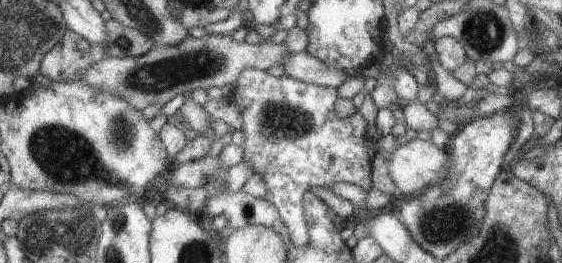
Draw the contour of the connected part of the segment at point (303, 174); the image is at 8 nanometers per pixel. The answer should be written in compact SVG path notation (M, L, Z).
M258 69L243 70L238 75L228 97L229 101L238 108L243 120L239 128L244 135L241 144L243 147L241 162L245 161L263 180L266 190L264 200L277 210L287 230L289 241L294 247L303 247L308 242L306 223L302 217L302 194L306 190L312 191L314 187L320 187L330 191L330 186L334 182L356 184L366 192L372 188L371 160L364 141L368 124L358 112L348 118L338 118L333 109L336 97L337 88L303 83L284 74L274 77Z

